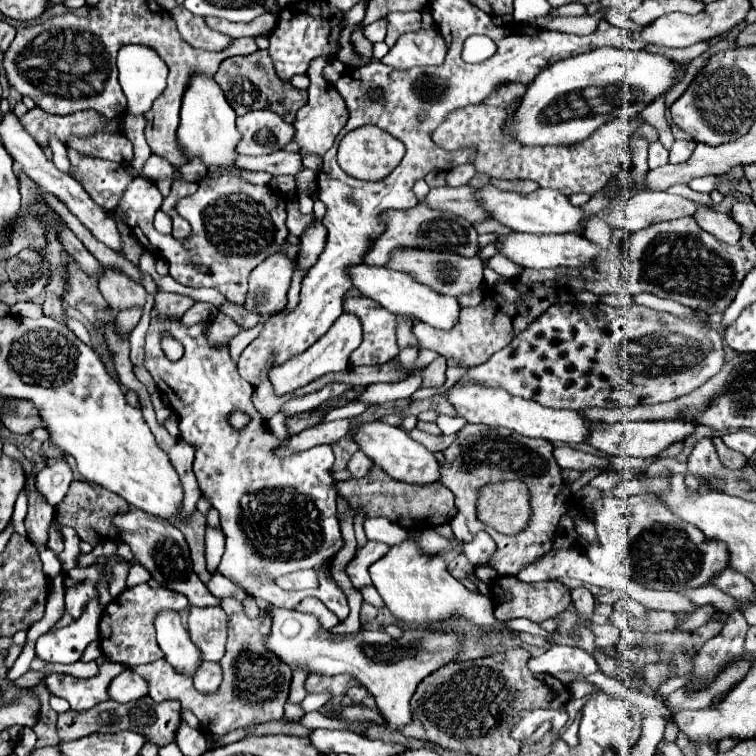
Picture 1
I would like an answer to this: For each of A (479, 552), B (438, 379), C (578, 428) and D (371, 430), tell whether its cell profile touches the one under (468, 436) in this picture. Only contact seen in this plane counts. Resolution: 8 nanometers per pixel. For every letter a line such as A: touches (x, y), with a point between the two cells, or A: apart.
A: touches (491, 538)
B: apart
C: touches (511, 430)
D: touches (440, 472)

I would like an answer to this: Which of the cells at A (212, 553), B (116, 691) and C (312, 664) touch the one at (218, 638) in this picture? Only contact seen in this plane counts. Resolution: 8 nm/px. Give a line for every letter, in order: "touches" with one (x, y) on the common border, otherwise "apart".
A: apart
B: apart
C: apart

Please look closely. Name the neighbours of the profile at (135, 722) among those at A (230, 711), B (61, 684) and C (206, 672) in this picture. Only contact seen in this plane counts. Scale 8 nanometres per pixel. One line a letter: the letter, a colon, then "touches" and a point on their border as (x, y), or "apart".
A: touches (165, 700)
B: touches (89, 708)
C: apart

